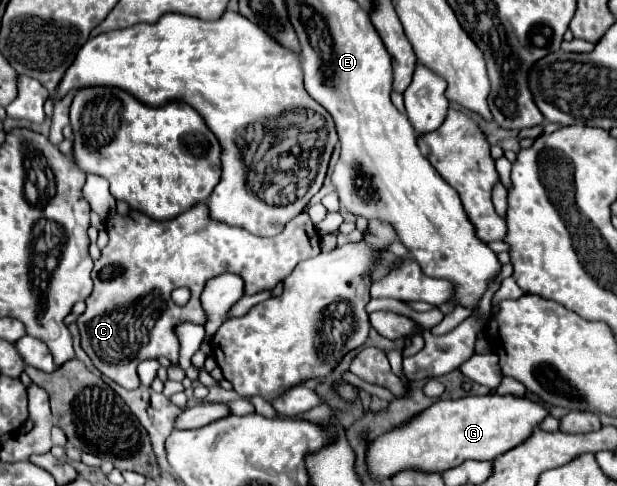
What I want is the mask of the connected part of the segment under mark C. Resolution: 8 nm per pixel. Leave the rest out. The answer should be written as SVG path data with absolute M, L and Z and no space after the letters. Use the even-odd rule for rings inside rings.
M207 204L193 206L193 210L169 222L155 222L133 210L127 218L115 214L107 222L107 232L109 244L101 250L91 272L95 286L85 300L87 310L75 324L81 334L81 348L95 368L127 390L139 386L137 366L143 360L163 356L177 364L179 342L173 328L185 320L205 322L199 296L209 278L223 272L241 274L245 278L245 294L255 294L275 288L299 262L321 252L319 234L307 212L289 220L285 230L273 238L253 236L247 230L213 222ZM181 286L191 290L191 300L185 306L177 306L171 300L171 292Z

